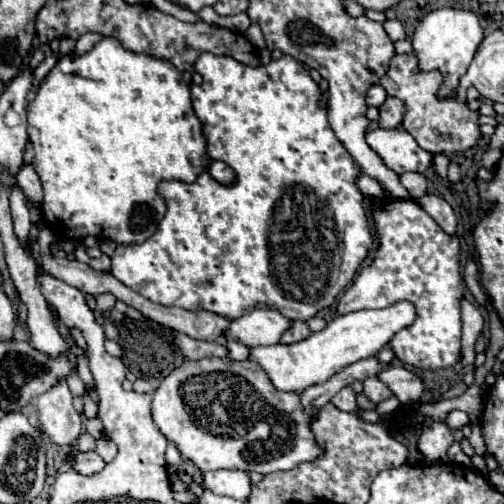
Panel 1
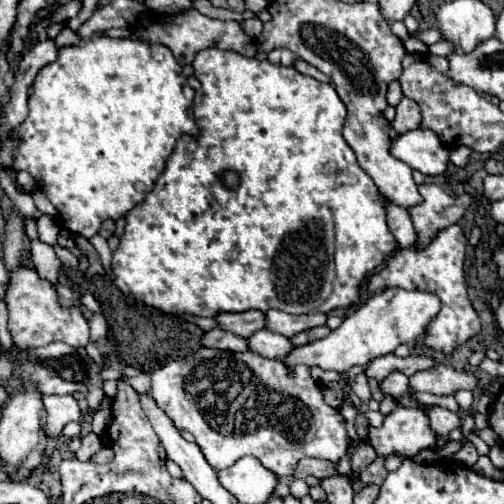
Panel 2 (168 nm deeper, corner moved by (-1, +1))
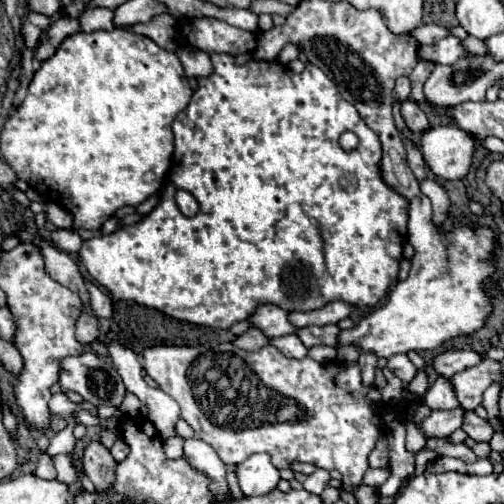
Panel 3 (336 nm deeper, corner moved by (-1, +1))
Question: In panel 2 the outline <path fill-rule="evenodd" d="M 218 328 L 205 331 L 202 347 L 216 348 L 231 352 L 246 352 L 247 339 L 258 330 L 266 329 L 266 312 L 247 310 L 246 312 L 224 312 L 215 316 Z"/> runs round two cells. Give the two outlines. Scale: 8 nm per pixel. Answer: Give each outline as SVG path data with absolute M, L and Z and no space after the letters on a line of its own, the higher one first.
M247 310L246 312L224 312L215 316L218 327L229 332L238 333L238 336L250 338L258 330L266 329L266 312L261 310Z
M219 327L205 331L202 338L202 347L231 352L246 352L249 349L246 337L238 336L238 333L229 332L229 330L223 330Z

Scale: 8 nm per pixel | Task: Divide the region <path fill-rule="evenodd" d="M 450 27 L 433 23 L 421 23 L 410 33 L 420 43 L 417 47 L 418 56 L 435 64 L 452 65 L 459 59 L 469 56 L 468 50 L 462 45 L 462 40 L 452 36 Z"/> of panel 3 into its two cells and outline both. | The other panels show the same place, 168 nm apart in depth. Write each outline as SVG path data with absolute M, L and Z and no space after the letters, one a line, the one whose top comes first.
M421 23L412 30L410 35L416 38L420 45L428 45L438 42L440 39L445 38L445 36L450 36L450 30L450 27L439 26L433 23L426 25Z
M445 36L434 44L421 44L417 47L418 56L435 64L452 65L459 59L469 56L468 50L462 45L462 40L455 36Z

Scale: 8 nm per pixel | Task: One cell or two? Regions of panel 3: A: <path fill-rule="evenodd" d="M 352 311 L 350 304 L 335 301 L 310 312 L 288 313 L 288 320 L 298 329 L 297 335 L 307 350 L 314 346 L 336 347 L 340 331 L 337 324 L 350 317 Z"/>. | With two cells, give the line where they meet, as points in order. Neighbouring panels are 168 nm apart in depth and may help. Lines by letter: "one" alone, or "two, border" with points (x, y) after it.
A: two, border (336, 325), (312, 324), (298, 329)

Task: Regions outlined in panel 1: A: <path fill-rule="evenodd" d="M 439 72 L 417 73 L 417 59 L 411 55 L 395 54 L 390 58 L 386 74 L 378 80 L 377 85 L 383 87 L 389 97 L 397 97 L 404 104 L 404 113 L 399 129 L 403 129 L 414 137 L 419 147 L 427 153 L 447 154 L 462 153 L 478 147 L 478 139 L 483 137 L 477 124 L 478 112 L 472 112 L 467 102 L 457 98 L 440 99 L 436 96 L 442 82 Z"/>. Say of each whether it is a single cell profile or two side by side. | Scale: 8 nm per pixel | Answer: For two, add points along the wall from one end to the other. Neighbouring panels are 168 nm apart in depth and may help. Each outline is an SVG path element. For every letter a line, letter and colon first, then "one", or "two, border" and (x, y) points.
A: one

